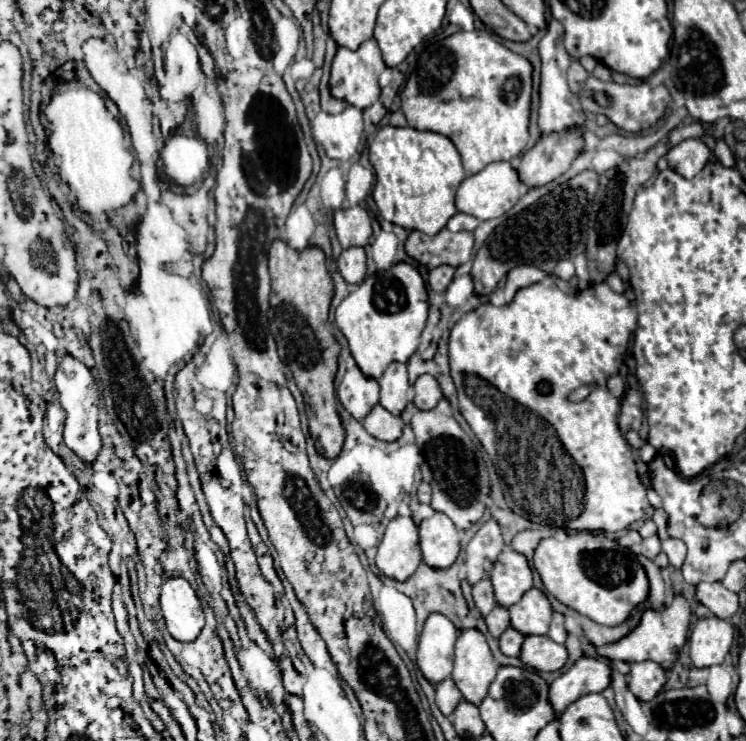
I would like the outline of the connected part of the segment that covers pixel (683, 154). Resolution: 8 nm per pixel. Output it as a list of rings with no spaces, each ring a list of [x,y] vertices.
[[[686,139],[666,153],[670,169],[684,179],[692,179],[694,175],[698,175],[704,169],[708,157],[710,149],[700,139]]]

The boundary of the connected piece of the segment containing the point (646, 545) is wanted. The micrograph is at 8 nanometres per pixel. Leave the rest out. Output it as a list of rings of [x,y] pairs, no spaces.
[[[652,535],[652,537],[644,539],[640,553],[642,553],[644,557],[648,557],[648,559],[654,559],[654,557],[660,553],[660,539],[658,539],[658,535]]]

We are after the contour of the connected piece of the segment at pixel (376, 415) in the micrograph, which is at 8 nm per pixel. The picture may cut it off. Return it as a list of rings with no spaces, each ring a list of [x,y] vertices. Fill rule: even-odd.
[[[376,405],[376,407],[364,417],[362,425],[364,425],[364,429],[366,429],[372,437],[376,437],[376,439],[380,439],[380,441],[396,441],[396,439],[400,439],[402,427],[404,427],[404,423],[402,423],[400,417],[394,417],[392,413],[384,411],[384,407],[380,407],[380,405]]]

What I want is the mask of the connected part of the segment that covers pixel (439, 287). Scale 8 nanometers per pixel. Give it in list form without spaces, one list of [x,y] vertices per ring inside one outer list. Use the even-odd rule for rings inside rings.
[[[440,265],[440,267],[432,269],[430,275],[428,275],[428,285],[430,285],[430,289],[432,289],[432,291],[438,291],[438,293],[446,291],[446,287],[448,287],[450,281],[452,281],[452,275],[454,275],[454,269],[448,267],[448,265]]]

